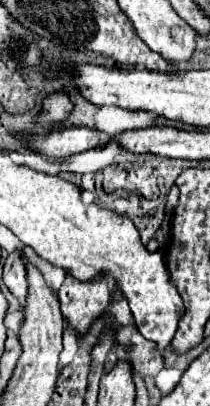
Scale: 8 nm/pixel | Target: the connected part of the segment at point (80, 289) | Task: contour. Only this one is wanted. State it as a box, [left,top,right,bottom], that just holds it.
[58,277,110,337]

